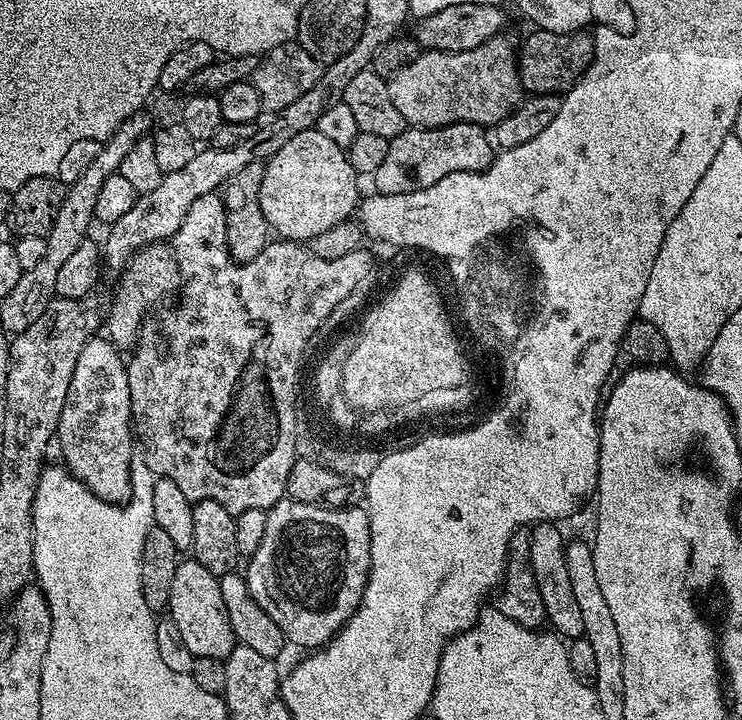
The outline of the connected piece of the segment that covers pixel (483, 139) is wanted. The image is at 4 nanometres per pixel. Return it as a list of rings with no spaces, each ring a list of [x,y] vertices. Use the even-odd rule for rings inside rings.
[[[464,121],[441,128],[408,126],[388,141],[386,159],[374,173],[375,191],[385,196],[426,190],[426,186],[434,186],[434,182],[442,182],[442,178],[450,178],[450,174],[484,172],[492,165],[493,159],[493,141],[478,124]]]

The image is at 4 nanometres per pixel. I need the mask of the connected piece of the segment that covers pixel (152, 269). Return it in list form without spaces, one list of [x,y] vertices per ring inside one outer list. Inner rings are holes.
[[[167,243],[147,244],[141,252],[128,261],[127,268],[119,273],[116,293],[112,296],[112,305],[106,308],[106,336],[120,350],[132,350],[142,335],[140,327],[144,324],[144,315],[159,300],[175,293],[181,287],[179,266],[176,255]]]

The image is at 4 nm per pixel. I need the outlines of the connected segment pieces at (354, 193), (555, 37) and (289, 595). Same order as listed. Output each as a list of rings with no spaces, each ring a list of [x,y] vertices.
[[[311,128],[290,138],[282,150],[267,157],[260,191],[262,214],[266,214],[269,229],[279,239],[307,242],[330,230],[330,226],[353,219],[362,199],[356,180],[358,173],[350,166],[347,151]]]
[[[532,30],[518,48],[520,84],[528,94],[563,94],[578,82],[578,78],[590,66],[594,54],[594,42],[587,31],[546,32]]]
[[[283,499],[267,509],[266,534],[258,550],[247,557],[248,569],[243,569],[250,594],[282,630],[289,645],[297,644],[303,650],[319,650],[340,633],[346,621],[356,612],[368,585],[370,574],[370,522],[367,511],[359,506],[325,507],[318,503]]]

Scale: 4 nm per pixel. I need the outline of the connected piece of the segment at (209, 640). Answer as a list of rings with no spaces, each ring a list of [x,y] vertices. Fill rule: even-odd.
[[[184,558],[177,563],[166,612],[174,626],[178,626],[178,634],[182,634],[182,642],[186,642],[186,650],[193,657],[225,660],[236,649],[236,635],[222,603],[220,577],[210,574],[195,558]]]

